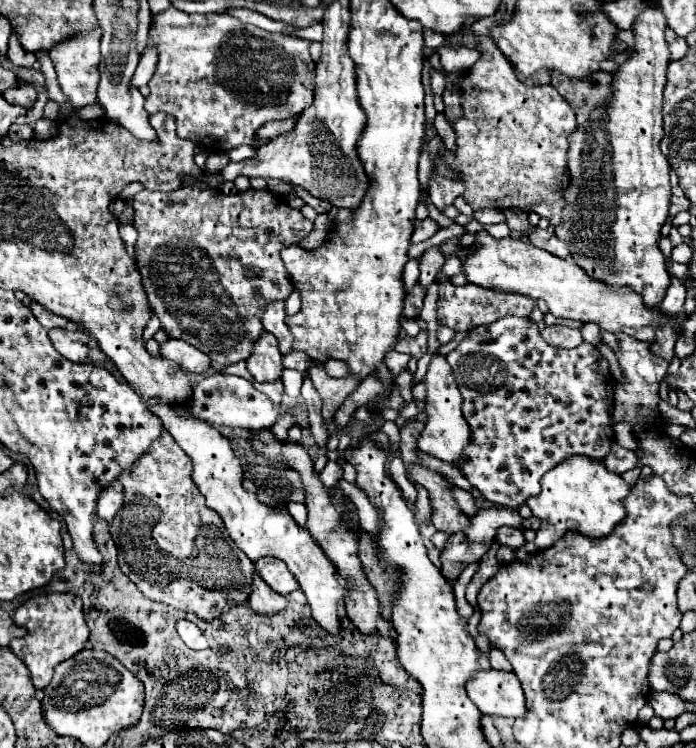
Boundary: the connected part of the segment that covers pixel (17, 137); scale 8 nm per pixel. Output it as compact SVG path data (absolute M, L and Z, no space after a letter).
M12 125L10 131L8 131L8 137L14 139L14 141L24 141L24 139L30 139L34 137L34 131L28 127L28 125Z

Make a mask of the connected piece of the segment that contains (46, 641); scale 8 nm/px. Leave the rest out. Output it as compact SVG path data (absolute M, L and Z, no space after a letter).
M44 593L30 597L26 603L22 603L14 615L16 625L22 625L28 629L28 633L20 639L12 639L10 649L24 661L32 675L32 683L36 689L44 689L54 673L54 667L78 651L86 647L88 641L88 627L82 615L82 601L80 597L72 593Z

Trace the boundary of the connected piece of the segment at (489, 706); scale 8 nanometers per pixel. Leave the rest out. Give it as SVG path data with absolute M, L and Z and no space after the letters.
M479 671L466 683L466 693L484 715L516 719L526 713L524 691L512 672Z

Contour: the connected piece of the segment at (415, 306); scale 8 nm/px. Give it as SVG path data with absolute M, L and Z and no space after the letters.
M416 287L412 293L406 295L406 301L404 301L404 317L412 317L412 319L418 317L420 307L422 307L422 297L424 297L424 291L420 287Z

